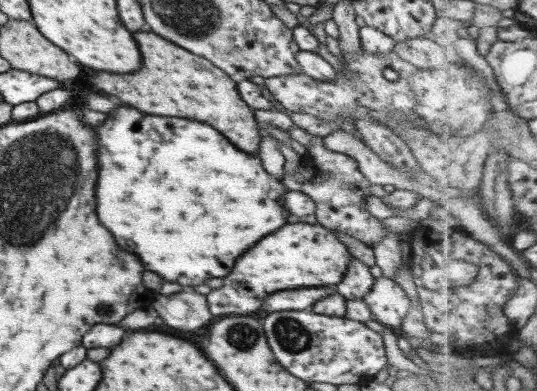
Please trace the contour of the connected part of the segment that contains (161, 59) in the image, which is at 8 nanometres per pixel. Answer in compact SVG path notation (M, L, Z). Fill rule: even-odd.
M136 31L132 34L140 50L142 66L134 74L92 74L92 88L116 96L120 102L154 116L176 116L206 122L214 126L224 138L244 152L257 154L260 135L253 110L238 97L235 82L217 66L205 58L196 56L181 46L159 37L152 31Z

